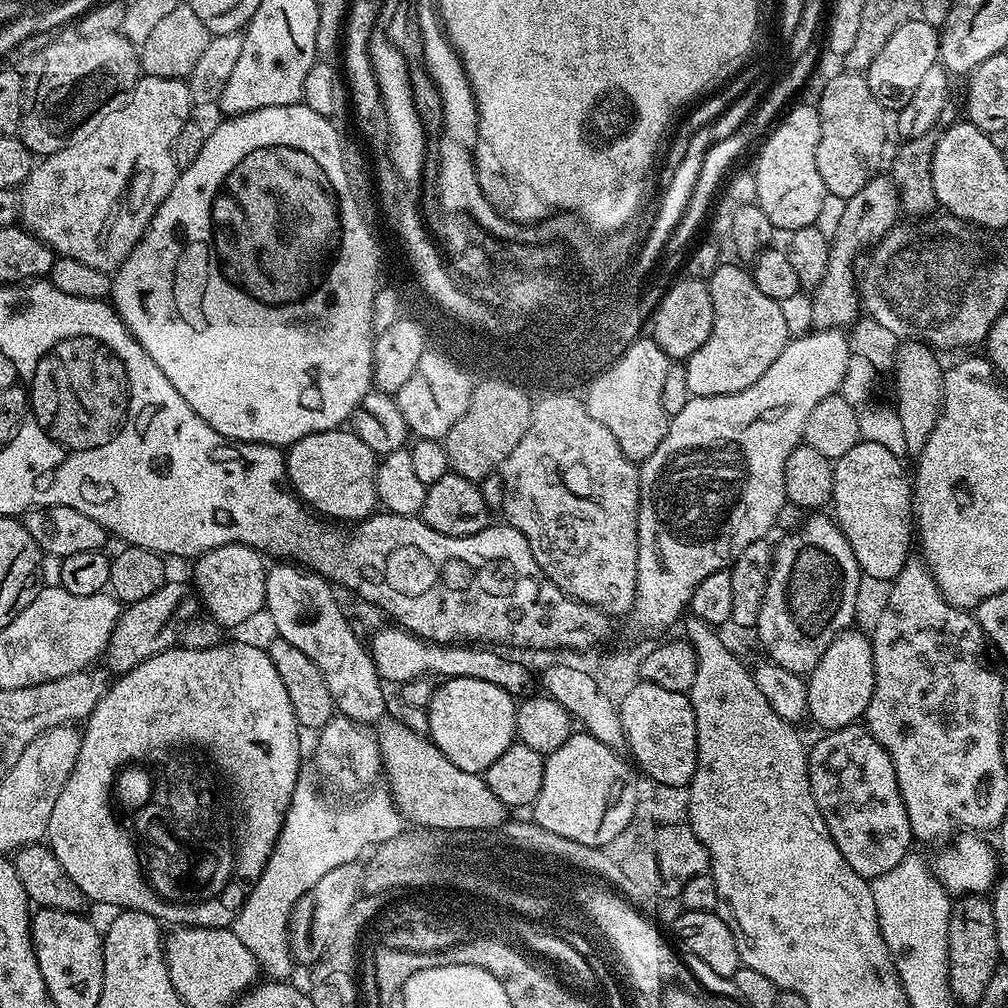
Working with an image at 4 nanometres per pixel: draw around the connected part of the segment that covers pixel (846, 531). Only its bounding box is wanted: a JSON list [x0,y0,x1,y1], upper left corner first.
[830,439,914,580]

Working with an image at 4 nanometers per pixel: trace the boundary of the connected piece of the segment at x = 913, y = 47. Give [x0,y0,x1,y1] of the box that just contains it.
[866,18,940,113]

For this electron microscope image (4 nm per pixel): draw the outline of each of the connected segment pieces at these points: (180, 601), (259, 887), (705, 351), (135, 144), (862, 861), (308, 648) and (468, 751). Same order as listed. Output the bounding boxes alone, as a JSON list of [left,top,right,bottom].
[[102,579,198,674],[230,774,406,982],[684,263,788,396],[19,75,194,273],[808,723,914,878],[264,562,384,726],[427,678,517,774]]

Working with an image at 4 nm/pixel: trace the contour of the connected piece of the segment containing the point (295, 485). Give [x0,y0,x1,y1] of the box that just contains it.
[286,427,378,522]

